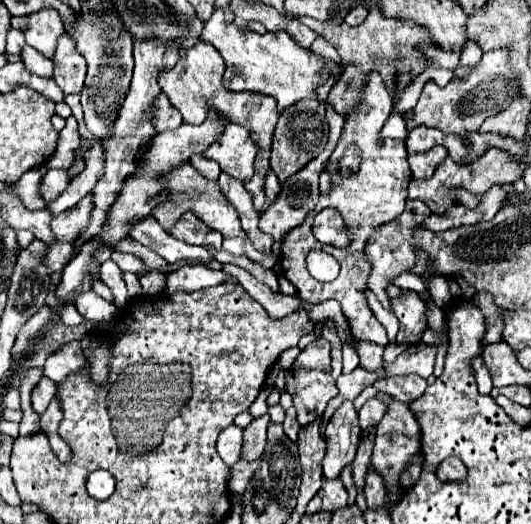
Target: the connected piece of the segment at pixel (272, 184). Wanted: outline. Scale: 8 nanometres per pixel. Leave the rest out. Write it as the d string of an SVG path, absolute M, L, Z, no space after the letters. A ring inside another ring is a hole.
M270 171L266 177L264 190L266 192L266 204L264 204L262 210L259 212L259 216L266 212L268 206L275 200L278 192L281 190L278 177L273 171Z

